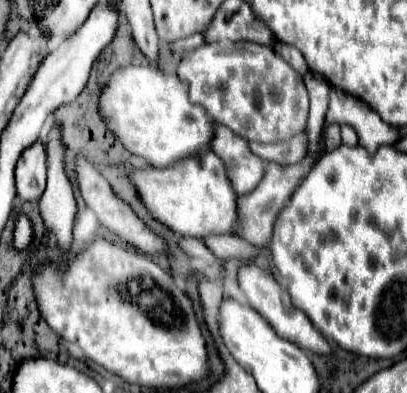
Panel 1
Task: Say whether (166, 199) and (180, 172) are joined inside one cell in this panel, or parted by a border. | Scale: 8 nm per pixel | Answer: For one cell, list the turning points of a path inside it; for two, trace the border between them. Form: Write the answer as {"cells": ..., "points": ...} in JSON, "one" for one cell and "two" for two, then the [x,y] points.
{"cells":"one","points":[[178,187]]}

